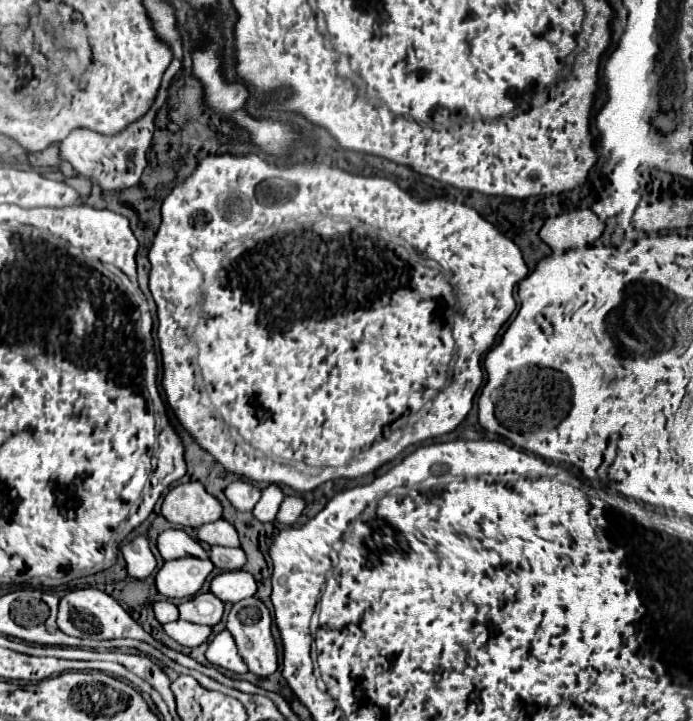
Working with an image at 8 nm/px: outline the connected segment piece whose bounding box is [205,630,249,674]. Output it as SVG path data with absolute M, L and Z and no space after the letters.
M229 630L219 632L211 642L209 642L209 650L207 650L207 660L213 666L219 668L227 668L233 672L247 672L249 668L245 666L245 662L241 662L241 656L237 654L237 646L229 634Z

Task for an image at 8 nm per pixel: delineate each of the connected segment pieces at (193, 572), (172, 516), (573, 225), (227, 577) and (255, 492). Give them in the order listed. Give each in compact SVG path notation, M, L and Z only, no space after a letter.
M179 558L169 560L155 576L155 586L165 598L189 598L193 596L213 570L211 560L199 558Z
M185 482L169 490L163 500L161 514L179 526L199 528L207 522L215 522L223 516L221 502L207 492L201 482Z
M583 208L547 218L539 236L545 244L551 246L551 250L559 252L591 244L603 234L605 228L605 224L597 216L593 216L595 212L591 208Z
M227 570L211 580L211 592L223 602L239 602L243 598L255 596L255 580L245 570Z
M241 478L241 480L231 482L225 488L225 494L239 512L245 512L245 510L253 510L253 506L257 504L257 500L261 496L261 490L253 482L245 482Z

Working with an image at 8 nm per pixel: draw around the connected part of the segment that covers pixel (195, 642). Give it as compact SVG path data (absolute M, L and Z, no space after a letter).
M183 620L169 622L169 624L163 626L163 630L165 630L173 640L177 640L181 646L189 646L189 648L201 646L201 644L207 642L207 638L211 636L211 626L197 626L197 624L183 622Z

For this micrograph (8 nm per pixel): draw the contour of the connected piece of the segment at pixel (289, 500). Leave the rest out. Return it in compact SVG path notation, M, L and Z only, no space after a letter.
M287 496L287 498L283 500L283 504L281 504L281 510L279 510L279 514L277 514L275 520L281 522L281 524L291 526L291 524L295 524L297 518L303 514L305 506L307 506L307 502L305 502L303 496Z

